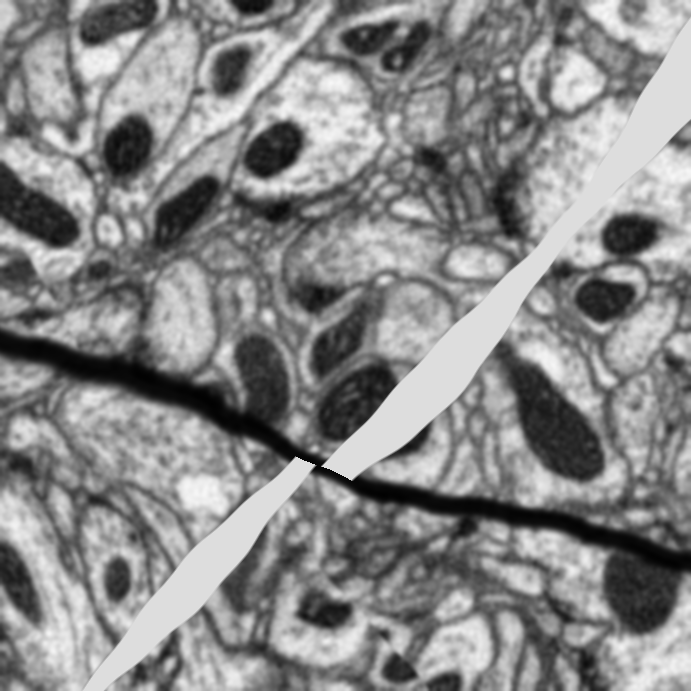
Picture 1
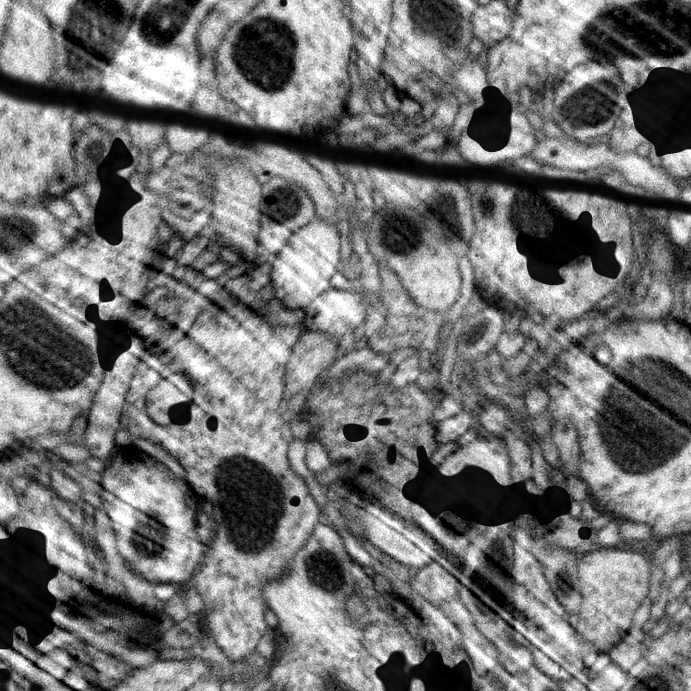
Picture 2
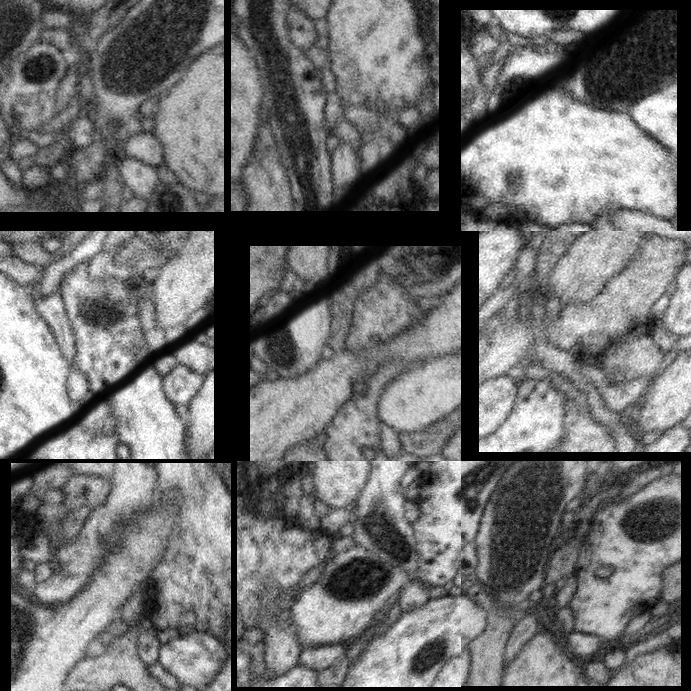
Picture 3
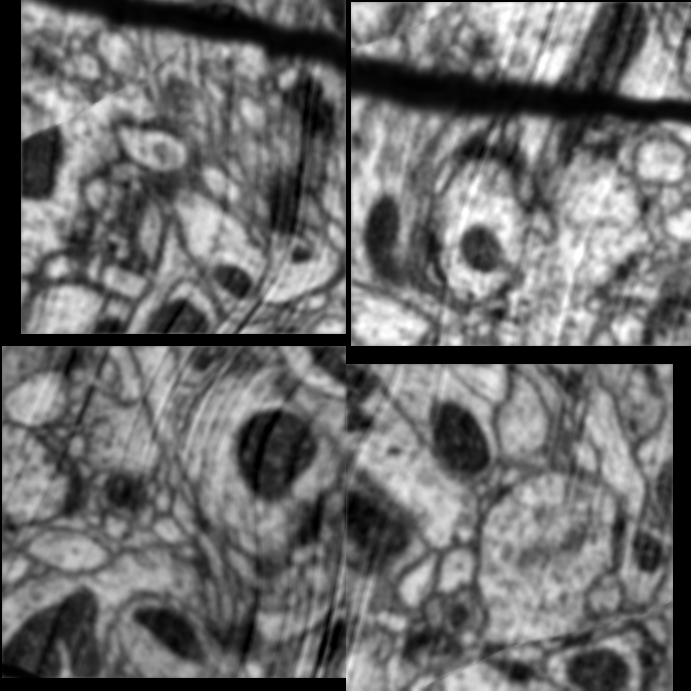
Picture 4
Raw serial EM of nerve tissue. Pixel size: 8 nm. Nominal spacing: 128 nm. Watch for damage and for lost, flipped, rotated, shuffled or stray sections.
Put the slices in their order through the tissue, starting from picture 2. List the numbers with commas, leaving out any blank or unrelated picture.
2, 4, 1, 3

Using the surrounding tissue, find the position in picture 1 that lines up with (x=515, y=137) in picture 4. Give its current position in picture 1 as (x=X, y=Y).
(x=68, y=488)

